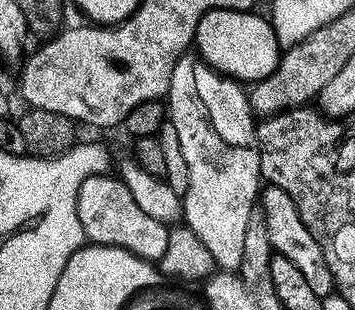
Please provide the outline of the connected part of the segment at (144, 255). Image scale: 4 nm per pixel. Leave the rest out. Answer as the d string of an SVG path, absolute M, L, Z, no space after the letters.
M114 175L89 177L81 184L81 190L77 194L77 218L83 227L84 237L91 244L124 248L134 256L152 262L158 262L161 254L165 254L168 225L157 222L157 218L149 218L149 214L145 214L145 210L133 202L133 194L129 194L122 180Z

